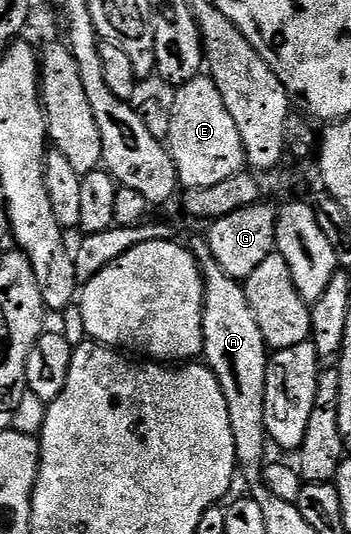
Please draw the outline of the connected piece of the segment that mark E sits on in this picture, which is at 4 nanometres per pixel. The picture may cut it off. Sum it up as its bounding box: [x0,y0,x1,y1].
[166,76,246,189]

